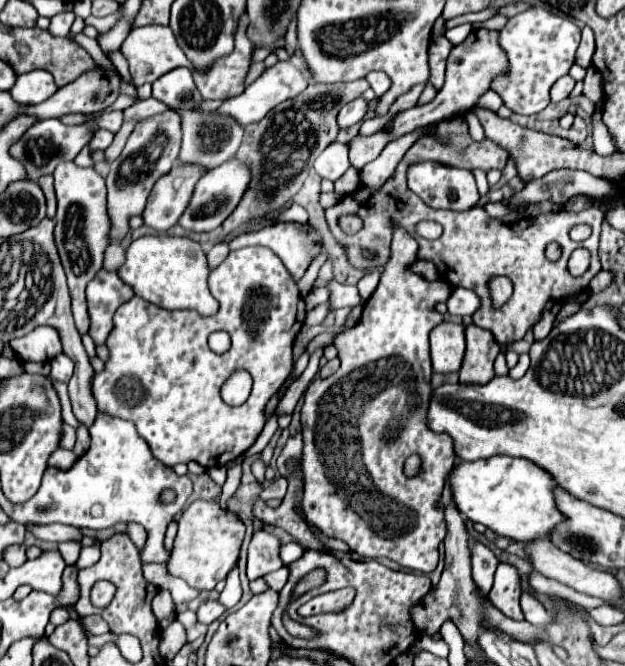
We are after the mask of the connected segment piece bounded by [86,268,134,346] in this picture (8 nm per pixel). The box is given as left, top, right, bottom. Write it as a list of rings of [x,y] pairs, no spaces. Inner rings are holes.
[[[102,268],[86,288],[88,312],[90,312],[90,336],[96,346],[106,344],[112,332],[112,316],[124,300],[134,296],[132,286],[120,282],[118,270]]]

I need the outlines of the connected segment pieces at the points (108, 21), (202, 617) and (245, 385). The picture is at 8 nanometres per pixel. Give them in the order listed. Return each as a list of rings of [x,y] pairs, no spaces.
[[[119,4],[117,11],[111,14],[110,18],[107,18],[107,16],[104,18],[96,18],[94,16],[89,16],[87,19],[85,19],[85,25],[94,26],[99,31],[99,33],[107,32],[121,18],[122,9],[123,9],[123,4]]]
[[[210,600],[210,602],[204,602],[200,608],[198,608],[198,620],[202,622],[202,624],[212,624],[216,618],[220,618],[222,614],[226,612],[226,608],[222,606],[222,604],[218,604],[216,600]]]
[[[238,370],[230,376],[230,380],[222,388],[222,398],[230,406],[240,406],[248,400],[248,394],[252,392],[252,378],[248,372]]]

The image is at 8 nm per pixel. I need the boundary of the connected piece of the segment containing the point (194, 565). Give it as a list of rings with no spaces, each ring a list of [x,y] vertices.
[[[196,500],[182,512],[178,520],[178,534],[174,538],[168,570],[172,576],[182,578],[196,590],[214,590],[214,586],[232,570],[240,552],[242,538],[244,524],[240,518],[224,512],[218,502]]]

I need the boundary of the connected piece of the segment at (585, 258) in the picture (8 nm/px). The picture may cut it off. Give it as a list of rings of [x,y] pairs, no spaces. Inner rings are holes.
[[[584,248],[574,250],[568,261],[568,269],[572,276],[577,277],[587,271],[590,265],[590,253]]]

